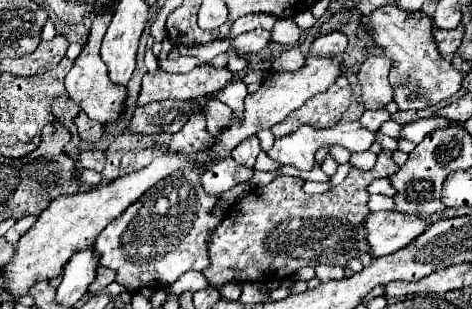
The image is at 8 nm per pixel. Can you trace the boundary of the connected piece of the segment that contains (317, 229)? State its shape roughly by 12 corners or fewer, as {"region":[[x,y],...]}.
{"region":[[389,151],[323,195],[277,177],[231,207],[209,285],[285,279],[371,251],[367,185]]}

